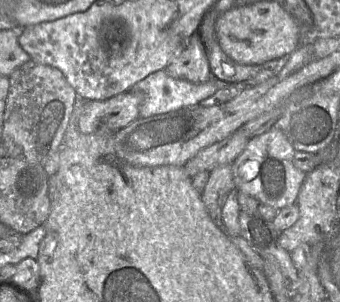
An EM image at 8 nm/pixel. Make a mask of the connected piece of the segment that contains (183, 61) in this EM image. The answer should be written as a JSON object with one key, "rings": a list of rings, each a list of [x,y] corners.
{"rings":[[[193,35],[189,45],[164,69],[171,77],[192,83],[204,83],[211,78],[211,70],[201,35]]]}

